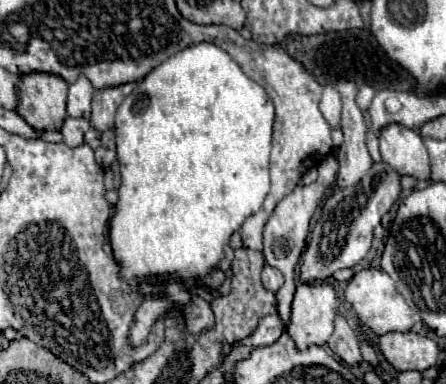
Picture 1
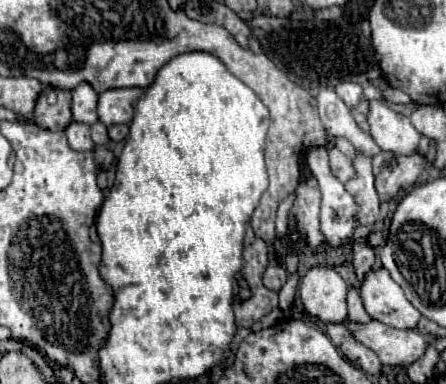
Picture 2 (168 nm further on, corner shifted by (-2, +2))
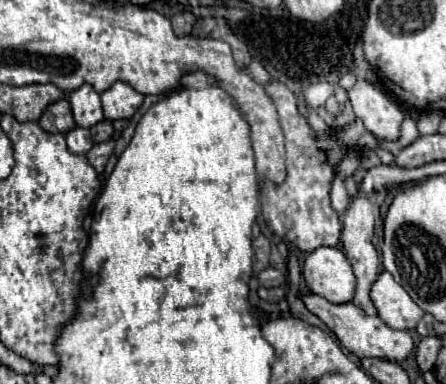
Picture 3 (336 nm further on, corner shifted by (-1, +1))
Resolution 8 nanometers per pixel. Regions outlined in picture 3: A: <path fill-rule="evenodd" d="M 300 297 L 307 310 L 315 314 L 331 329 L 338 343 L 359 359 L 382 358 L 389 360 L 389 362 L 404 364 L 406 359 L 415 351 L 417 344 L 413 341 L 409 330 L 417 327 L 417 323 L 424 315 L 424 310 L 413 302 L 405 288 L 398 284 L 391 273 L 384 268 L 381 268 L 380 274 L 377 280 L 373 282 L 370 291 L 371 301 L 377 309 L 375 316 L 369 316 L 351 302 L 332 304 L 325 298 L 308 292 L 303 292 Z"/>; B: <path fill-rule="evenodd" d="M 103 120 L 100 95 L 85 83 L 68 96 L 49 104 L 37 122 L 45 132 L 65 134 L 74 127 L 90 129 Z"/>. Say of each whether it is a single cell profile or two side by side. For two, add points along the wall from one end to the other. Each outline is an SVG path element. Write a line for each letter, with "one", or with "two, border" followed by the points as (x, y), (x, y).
A: two, border (377, 314), (386, 325), (408, 331)
B: two, border (67, 96), (71, 111), (76, 126)

